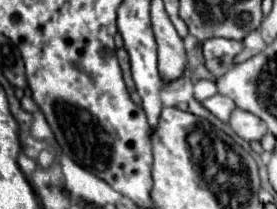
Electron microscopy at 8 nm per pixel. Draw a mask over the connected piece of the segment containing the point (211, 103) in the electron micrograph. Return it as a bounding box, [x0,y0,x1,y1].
[202,94,236,122]

